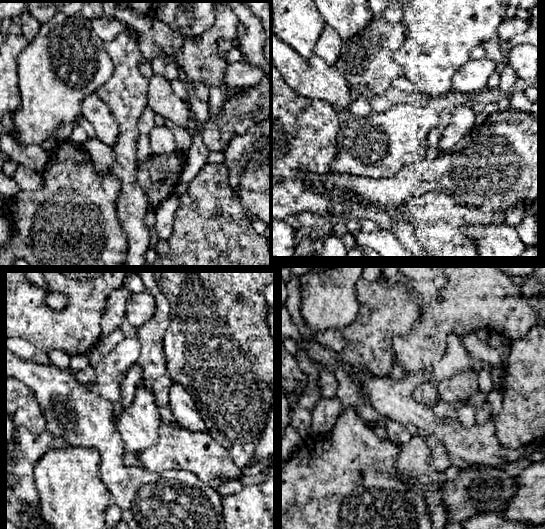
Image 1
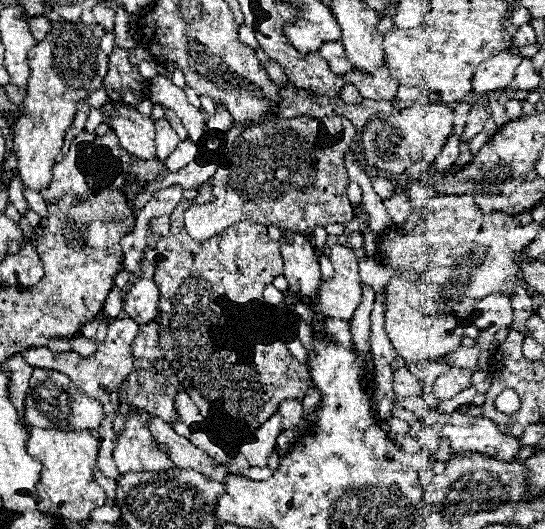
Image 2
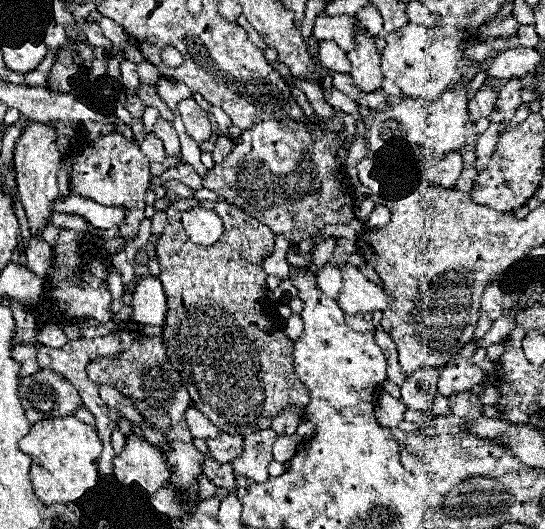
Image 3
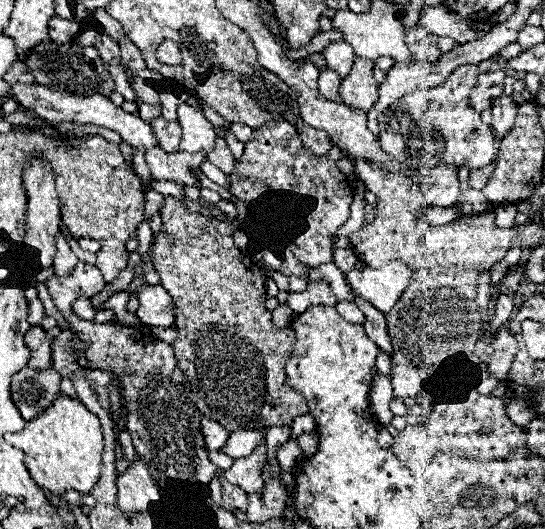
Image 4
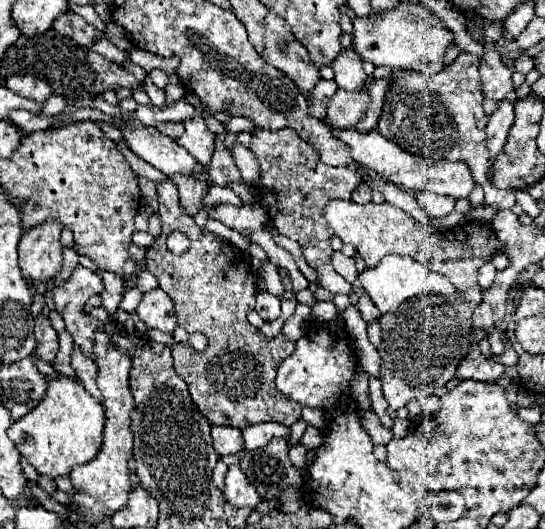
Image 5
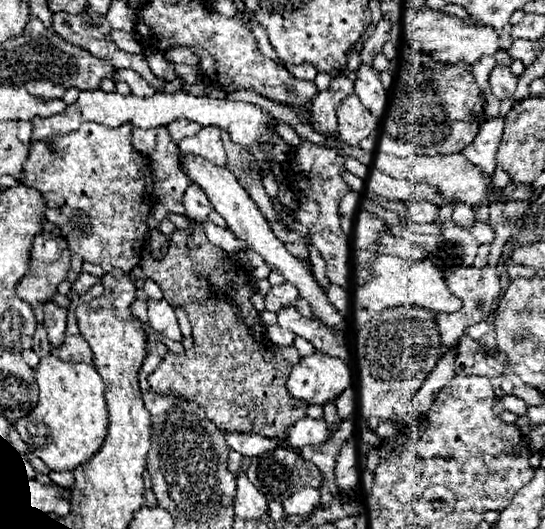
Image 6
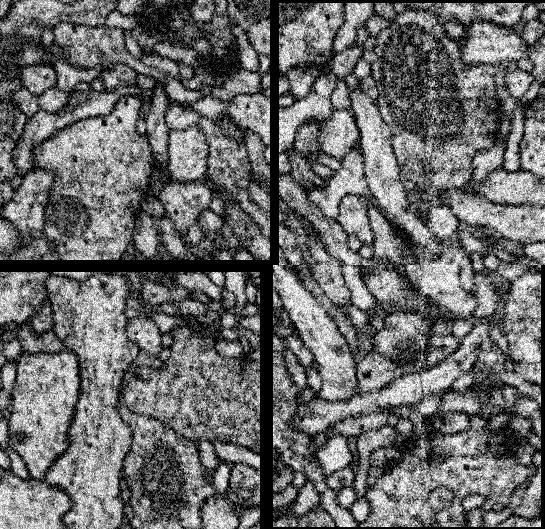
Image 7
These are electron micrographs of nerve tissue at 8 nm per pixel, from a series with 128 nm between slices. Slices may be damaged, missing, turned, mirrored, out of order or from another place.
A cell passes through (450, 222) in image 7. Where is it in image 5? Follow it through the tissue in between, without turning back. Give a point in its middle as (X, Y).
(437, 207)

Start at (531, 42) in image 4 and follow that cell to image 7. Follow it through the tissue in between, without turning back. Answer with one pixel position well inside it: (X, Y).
(533, 32)

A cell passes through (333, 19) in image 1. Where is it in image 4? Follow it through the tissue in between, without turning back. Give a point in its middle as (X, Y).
(359, 90)

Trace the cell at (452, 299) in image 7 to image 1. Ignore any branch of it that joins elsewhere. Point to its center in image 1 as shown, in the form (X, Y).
(329, 302)

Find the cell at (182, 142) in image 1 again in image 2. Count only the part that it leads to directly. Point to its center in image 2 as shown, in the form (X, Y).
(176, 123)

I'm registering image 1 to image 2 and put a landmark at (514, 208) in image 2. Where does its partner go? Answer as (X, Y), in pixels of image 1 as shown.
(505, 199)

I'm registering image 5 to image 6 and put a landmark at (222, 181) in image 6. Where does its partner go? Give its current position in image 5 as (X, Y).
(211, 181)

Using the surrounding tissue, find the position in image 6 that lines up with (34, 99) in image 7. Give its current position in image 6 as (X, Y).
(42, 104)

